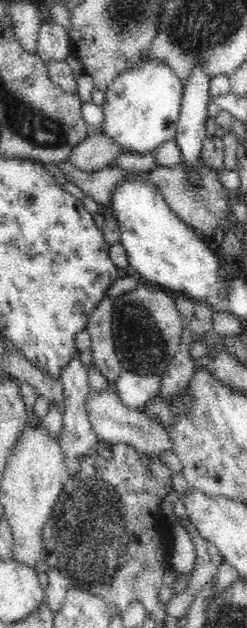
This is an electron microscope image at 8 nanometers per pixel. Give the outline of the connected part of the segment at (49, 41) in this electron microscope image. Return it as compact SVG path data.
M43 19L38 31L36 54L45 62L49 59L65 61L72 50L72 44L65 29L51 19Z

